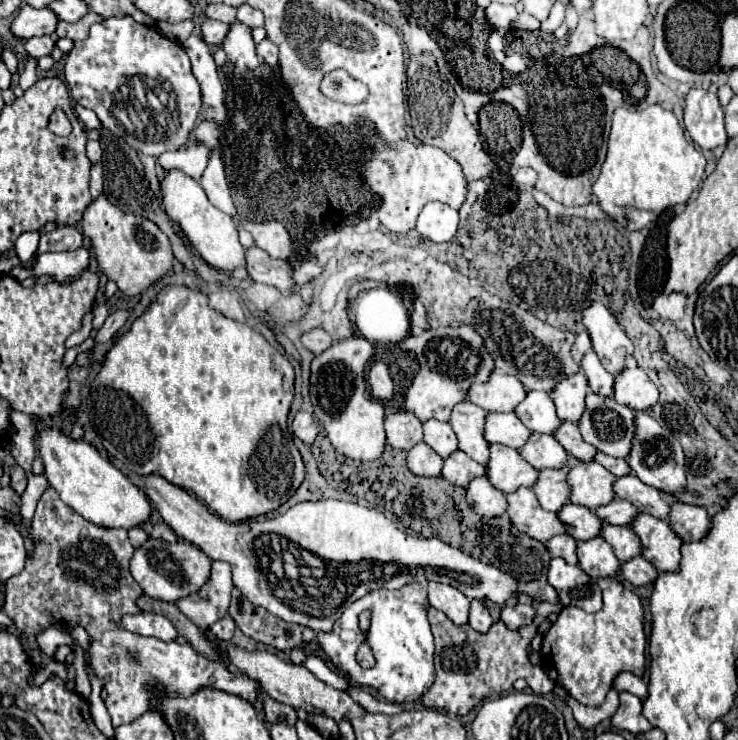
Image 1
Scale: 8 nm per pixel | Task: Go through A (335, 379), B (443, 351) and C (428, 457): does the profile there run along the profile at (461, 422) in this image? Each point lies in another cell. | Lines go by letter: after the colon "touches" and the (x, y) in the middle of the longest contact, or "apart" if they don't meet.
A: apart
B: touches (453, 406)
C: apart

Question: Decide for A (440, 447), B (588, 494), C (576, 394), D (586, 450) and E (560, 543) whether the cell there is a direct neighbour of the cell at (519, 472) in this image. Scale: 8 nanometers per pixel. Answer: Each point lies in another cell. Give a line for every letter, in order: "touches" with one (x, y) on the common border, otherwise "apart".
A: apart
B: apart
C: apart
D: apart
E: apart

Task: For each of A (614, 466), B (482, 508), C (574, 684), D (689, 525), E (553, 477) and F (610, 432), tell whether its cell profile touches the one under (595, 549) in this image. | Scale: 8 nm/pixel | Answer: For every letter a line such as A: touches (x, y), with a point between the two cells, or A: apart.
A: apart
B: apart
C: touches (605, 577)
D: apart
E: apart
F: apart

